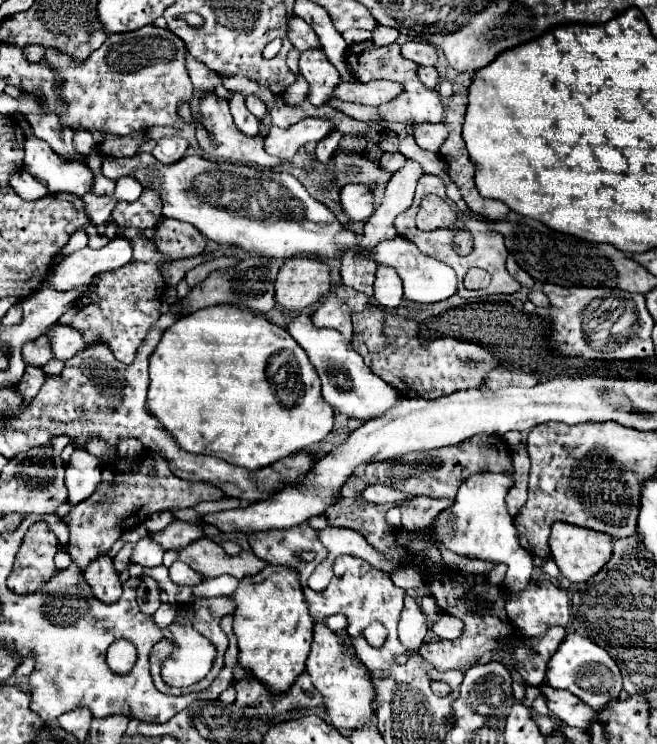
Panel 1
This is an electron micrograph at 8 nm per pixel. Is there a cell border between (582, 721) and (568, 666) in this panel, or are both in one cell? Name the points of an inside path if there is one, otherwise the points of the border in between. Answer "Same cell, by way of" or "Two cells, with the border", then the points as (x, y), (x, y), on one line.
Two cells, with the border (545, 681), (546, 685), (550, 685), (552, 689), (569, 691), (574, 694), (574, 697), (579, 697), (586, 705), (598, 711)

